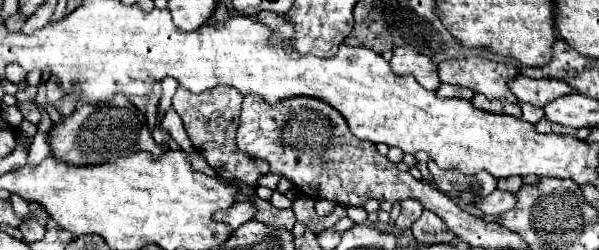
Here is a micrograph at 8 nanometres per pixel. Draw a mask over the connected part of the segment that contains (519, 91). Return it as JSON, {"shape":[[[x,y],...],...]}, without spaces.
{"shape":[[[520,74],[516,78],[512,78],[508,82],[508,86],[512,88],[512,94],[520,102],[528,102],[528,104],[534,104],[534,106],[544,106],[546,102],[552,102],[558,96],[566,96],[566,94],[574,92],[562,80],[554,80],[554,78],[532,80],[532,78],[526,78],[526,76],[520,76]]]}

